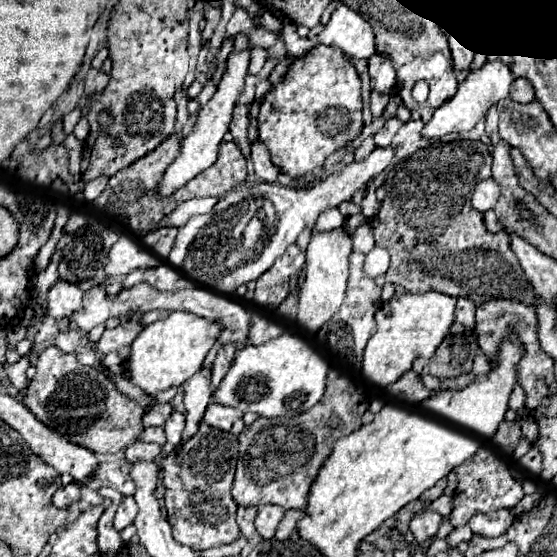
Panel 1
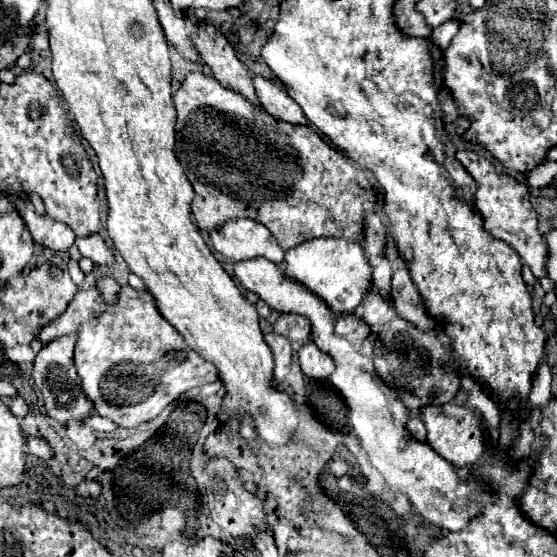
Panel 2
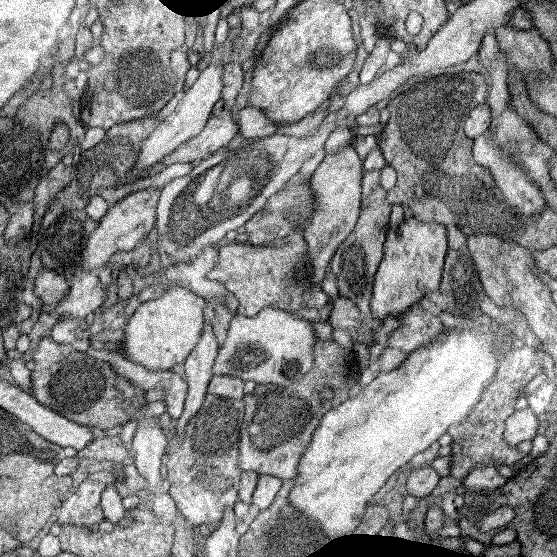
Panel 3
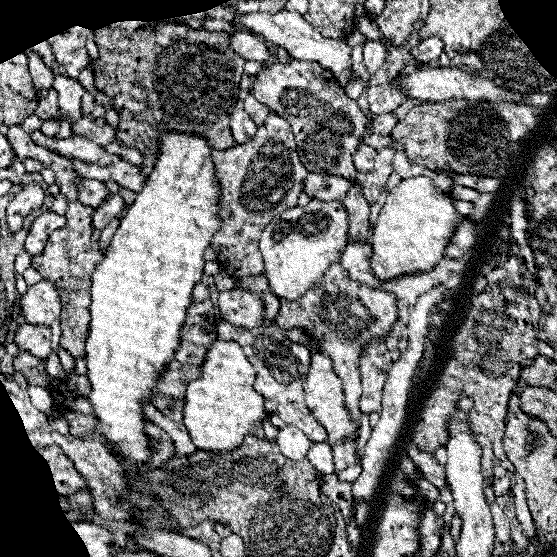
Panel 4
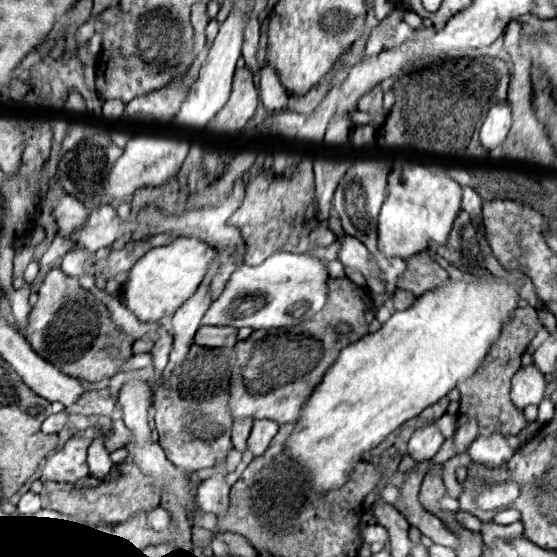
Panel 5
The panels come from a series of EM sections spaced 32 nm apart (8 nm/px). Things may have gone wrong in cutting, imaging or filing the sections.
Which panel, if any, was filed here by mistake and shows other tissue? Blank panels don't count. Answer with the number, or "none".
2

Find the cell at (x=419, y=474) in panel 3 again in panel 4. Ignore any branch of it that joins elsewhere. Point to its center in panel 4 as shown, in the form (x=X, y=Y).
(x=92, y=192)

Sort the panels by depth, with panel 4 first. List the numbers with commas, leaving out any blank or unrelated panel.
4, 1, 5, 3

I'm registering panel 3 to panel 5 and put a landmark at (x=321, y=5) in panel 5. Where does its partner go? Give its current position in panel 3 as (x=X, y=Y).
(x=312, y=47)

